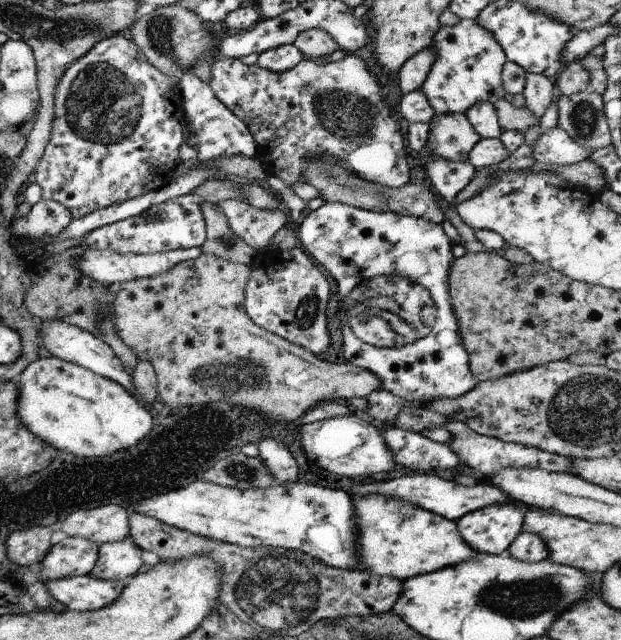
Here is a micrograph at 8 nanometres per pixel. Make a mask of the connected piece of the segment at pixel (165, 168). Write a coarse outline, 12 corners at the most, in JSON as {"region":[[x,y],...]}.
{"region":[[125,33],[63,74],[32,176],[78,220],[173,181],[179,82]]}

